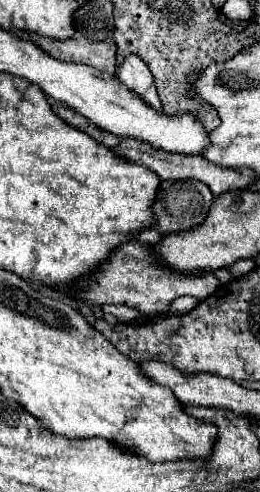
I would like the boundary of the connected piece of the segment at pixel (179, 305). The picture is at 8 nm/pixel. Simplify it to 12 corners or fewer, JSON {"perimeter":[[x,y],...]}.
{"perimeter":[[178,298],[172,302],[170,312],[184,314],[196,304],[196,298]]}

